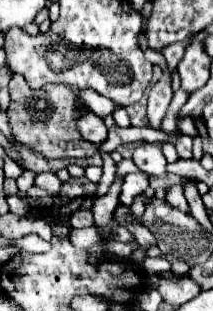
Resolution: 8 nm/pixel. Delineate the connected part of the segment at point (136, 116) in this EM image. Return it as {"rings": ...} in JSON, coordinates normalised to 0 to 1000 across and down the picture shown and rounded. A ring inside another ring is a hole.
{"rings":[[[681,302],[653,328],[582,344],[624,408],[714,412],[690,383],[690,318]]]}

